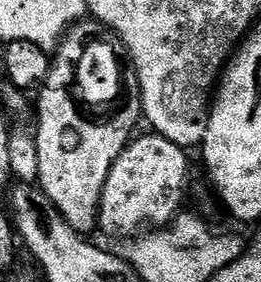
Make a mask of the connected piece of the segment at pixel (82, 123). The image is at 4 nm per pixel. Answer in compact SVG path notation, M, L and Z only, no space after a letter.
M82 20L80 22L76 22L74 26L71 26L66 30L65 37L61 39L55 53L52 55L49 63L49 75L47 76L47 80L41 85L39 93L36 95L38 98L37 126L35 125L35 133L37 136L37 147L39 148L39 176L37 177L36 185L47 196L47 200L51 205L53 205L54 210L57 210L61 214L61 219L64 220L75 233L82 236L89 236L92 235L92 230L96 231L98 229L99 215L101 212L101 193L107 184L107 176L111 172L113 162L115 160L119 160L119 156L125 151L125 147L129 145L131 139L134 137L135 131L133 131L133 129L138 129L139 123L135 121L135 110L141 110L141 106L135 106L135 104L131 102L129 110L125 110L121 116L117 116L115 120L109 120L109 122L93 122L93 120L89 120L89 118L83 118L83 114L81 114L81 92L79 92L79 82L77 86L76 78L78 75L75 73L75 67L71 65L71 60L79 60L79 42L77 42L76 28L93 28L93 20Z

